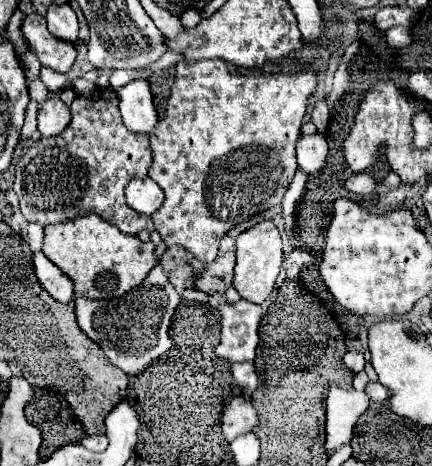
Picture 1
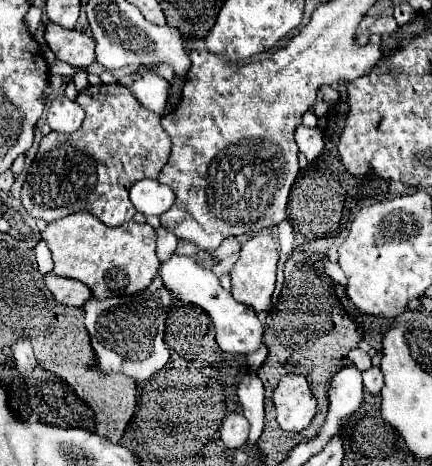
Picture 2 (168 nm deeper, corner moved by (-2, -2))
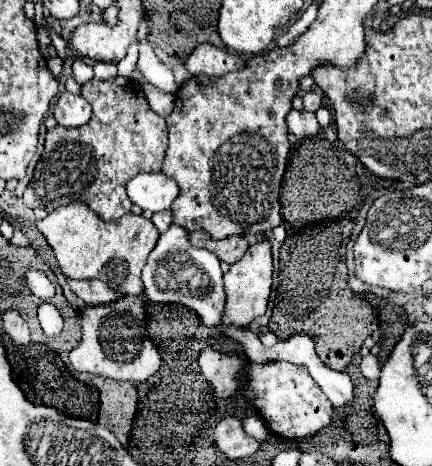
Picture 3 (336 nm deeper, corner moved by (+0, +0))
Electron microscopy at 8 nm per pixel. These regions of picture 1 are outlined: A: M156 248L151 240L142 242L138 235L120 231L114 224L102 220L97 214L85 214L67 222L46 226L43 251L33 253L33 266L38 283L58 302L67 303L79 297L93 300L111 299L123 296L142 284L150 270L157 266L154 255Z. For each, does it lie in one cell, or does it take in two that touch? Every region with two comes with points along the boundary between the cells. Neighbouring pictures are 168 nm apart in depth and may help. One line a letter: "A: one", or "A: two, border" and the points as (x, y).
A: two, border (43, 251), (73, 281), (73, 295), (75, 297)

